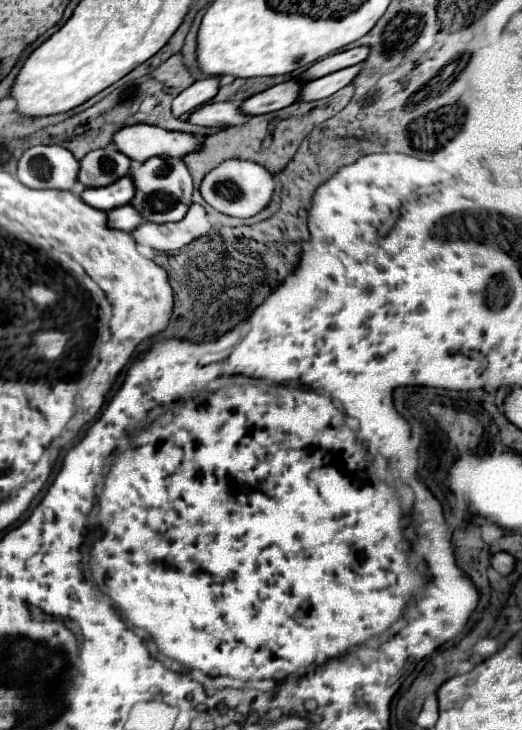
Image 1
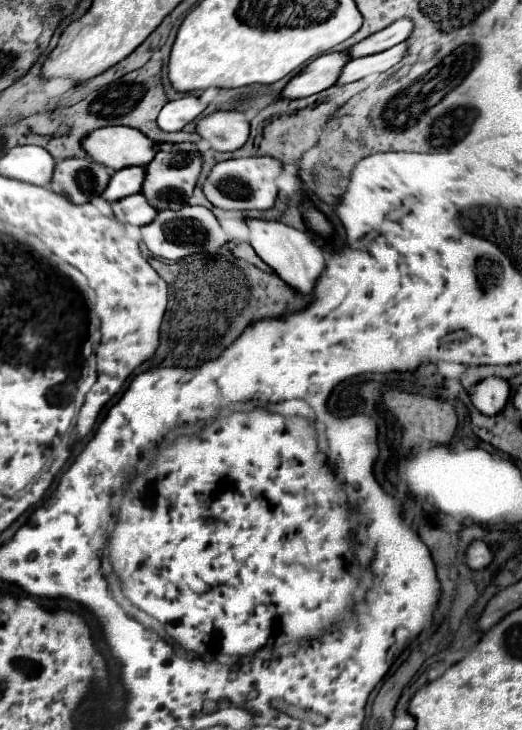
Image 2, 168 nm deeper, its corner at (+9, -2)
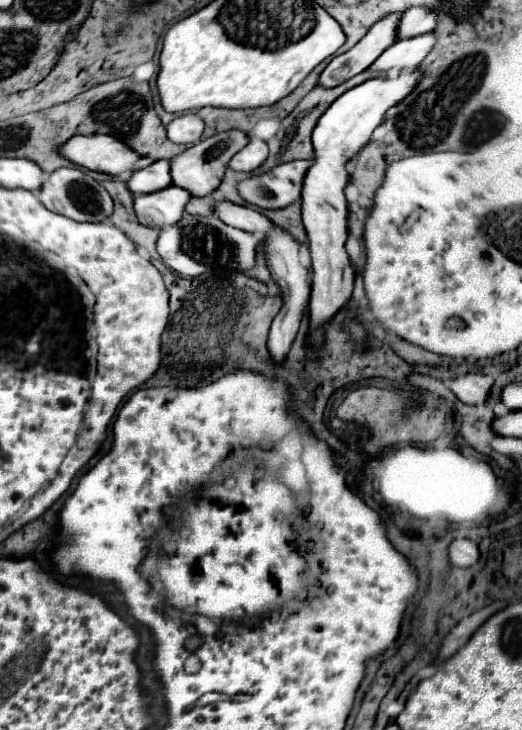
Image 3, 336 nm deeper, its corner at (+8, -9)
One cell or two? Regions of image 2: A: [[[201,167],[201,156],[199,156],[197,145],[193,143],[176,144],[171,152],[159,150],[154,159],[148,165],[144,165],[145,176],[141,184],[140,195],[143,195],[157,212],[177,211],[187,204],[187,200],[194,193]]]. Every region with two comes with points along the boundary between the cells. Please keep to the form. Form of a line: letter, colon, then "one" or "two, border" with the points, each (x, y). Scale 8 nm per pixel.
A: one

